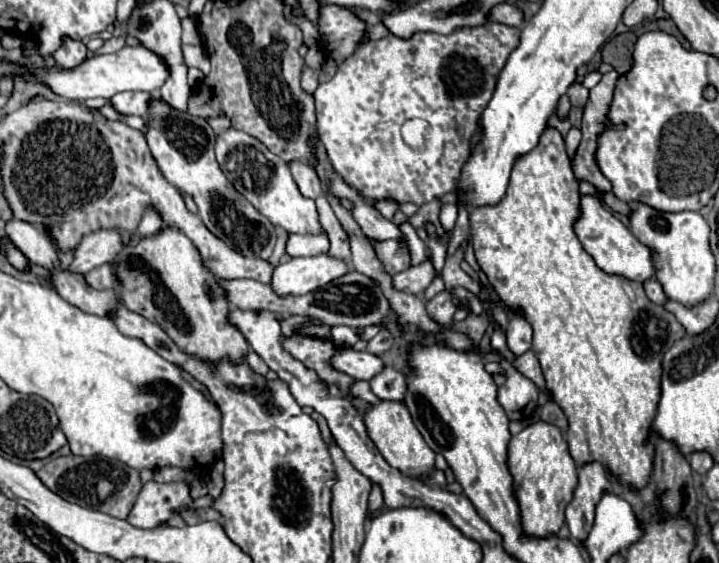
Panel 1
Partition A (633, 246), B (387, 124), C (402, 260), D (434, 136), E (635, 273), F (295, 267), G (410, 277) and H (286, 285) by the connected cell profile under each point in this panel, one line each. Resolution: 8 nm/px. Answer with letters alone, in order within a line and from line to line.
A E
B D
C
F H
G

